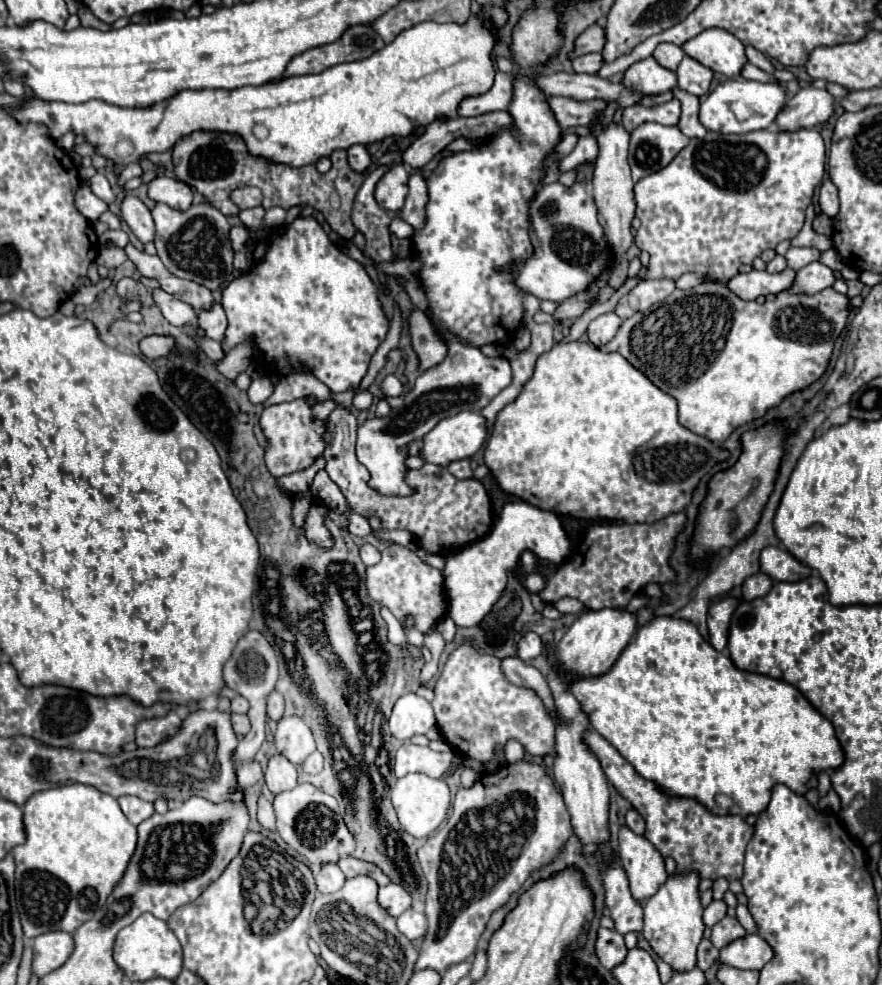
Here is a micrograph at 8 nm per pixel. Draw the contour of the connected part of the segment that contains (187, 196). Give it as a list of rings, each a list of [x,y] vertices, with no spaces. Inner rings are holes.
[[[156,176],[148,182],[148,198],[174,210],[188,210],[192,204],[192,188],[170,176]]]

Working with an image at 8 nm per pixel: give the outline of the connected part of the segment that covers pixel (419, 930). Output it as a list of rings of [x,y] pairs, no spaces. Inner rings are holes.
[[[408,908],[396,918],[398,930],[408,938],[408,940],[420,940],[426,934],[426,916],[422,912],[416,912],[414,908]]]

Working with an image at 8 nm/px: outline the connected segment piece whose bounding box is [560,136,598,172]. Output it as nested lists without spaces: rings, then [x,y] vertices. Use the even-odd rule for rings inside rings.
[[[582,136],[576,144],[576,148],[560,162],[560,170],[568,172],[580,164],[588,164],[594,162],[598,156],[598,140],[596,136]]]

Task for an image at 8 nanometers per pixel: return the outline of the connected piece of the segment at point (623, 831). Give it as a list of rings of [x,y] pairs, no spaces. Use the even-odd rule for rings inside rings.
[[[620,826],[618,844],[620,862],[628,874],[634,898],[642,902],[656,894],[658,886],[662,886],[662,882],[666,882],[668,878],[662,854],[654,848],[652,842],[648,842],[644,836],[634,834],[628,826]]]

